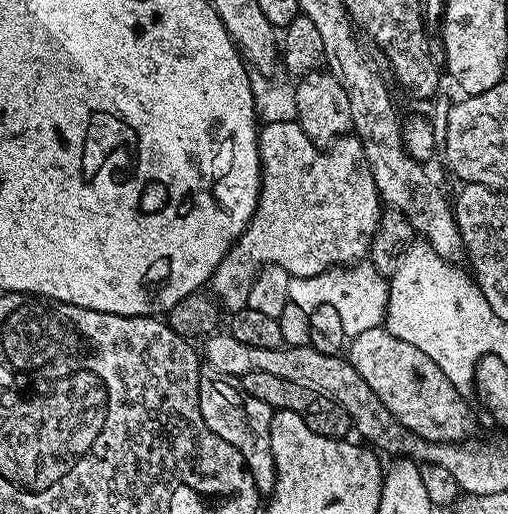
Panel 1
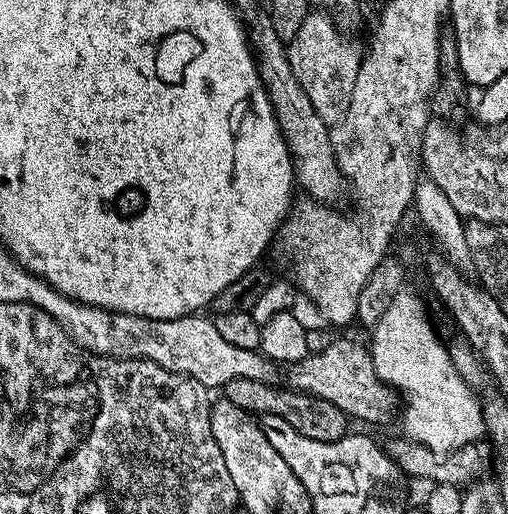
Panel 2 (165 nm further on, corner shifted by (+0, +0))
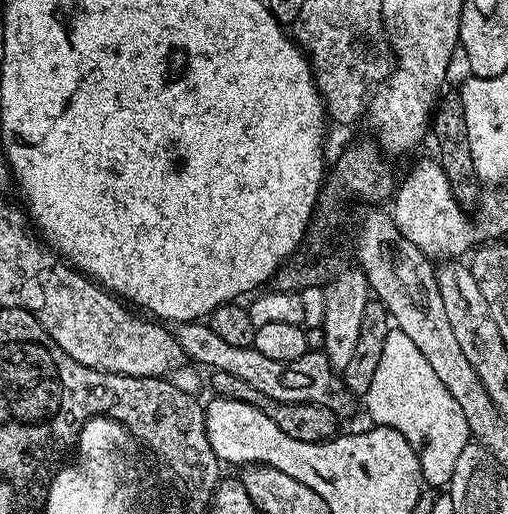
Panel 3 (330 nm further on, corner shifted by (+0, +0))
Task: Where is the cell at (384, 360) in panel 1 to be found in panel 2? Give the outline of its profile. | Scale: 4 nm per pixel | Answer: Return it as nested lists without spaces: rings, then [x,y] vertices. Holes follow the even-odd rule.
[[[336,338],[326,350],[309,353],[309,356],[299,364],[291,365],[288,372],[291,380],[289,383],[299,391],[320,396],[324,400],[332,396],[332,402],[336,400],[334,406],[344,404],[344,409],[348,408],[345,414],[349,417],[356,412],[352,417],[353,421],[384,424],[392,416],[397,393],[376,373],[372,353],[367,343],[359,344],[356,340]]]

